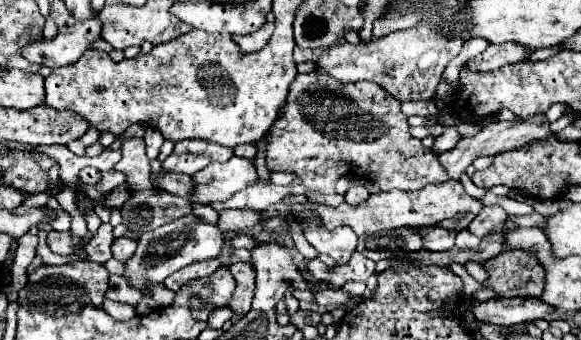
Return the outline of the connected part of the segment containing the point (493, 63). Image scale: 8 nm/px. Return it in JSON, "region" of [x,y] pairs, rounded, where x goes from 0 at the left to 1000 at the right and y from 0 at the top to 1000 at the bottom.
{"region":[[[849,129],[821,171],[811,171],[804,182],[804,200],[821,206],[821,212],[824,206],[842,212],[842,206],[852,206],[869,188],[907,182],[914,159],[917,159],[917,141],[893,141],[893,129]]]}

